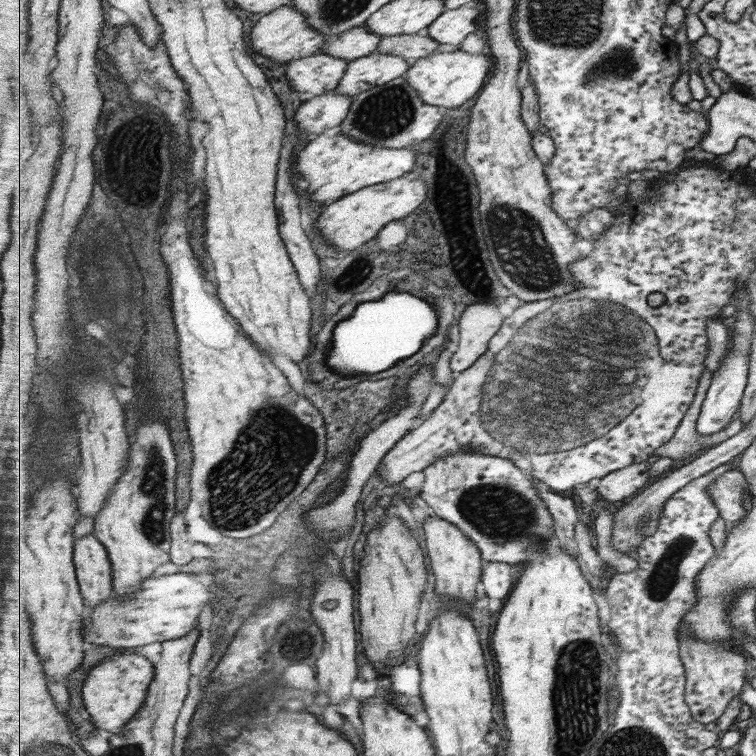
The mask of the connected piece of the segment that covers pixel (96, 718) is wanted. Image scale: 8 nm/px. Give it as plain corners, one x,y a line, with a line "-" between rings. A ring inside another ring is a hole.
121,652
105,658
100,664
91,668
83,682
81,690
83,703
98,731
115,735
117,732
125,732
127,724
135,719
137,712
141,711
147,700
156,667
149,662
149,658
135,653
138,652

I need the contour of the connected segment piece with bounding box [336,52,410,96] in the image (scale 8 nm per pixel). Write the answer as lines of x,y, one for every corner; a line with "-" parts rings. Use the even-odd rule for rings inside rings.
371,53
349,63
349,68
336,89
339,93
357,96
367,87
405,75
409,68
409,61
405,57

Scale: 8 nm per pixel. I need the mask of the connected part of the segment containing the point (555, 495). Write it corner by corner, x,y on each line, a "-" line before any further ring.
553,490
540,492
539,495
547,501
547,505
555,517
554,536
558,539
558,547
572,556
577,556
578,548
575,545
575,522
580,514
573,504
573,500
565,498
564,494

